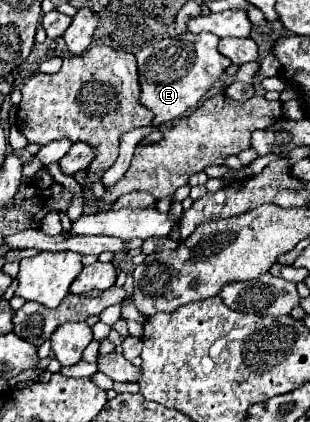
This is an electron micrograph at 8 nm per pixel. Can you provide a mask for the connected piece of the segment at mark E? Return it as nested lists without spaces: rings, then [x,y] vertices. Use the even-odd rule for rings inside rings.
[[[181,34],[177,38],[163,38],[155,46],[139,50],[139,82],[141,82],[141,102],[153,110],[153,126],[173,122],[183,118],[193,110],[209,92],[209,88],[223,78],[225,70],[231,66],[231,60],[219,52],[219,38],[215,34]]]

